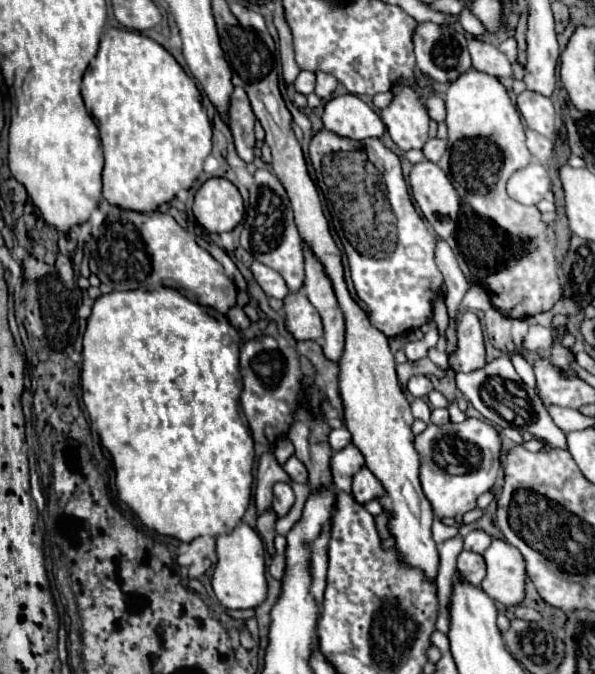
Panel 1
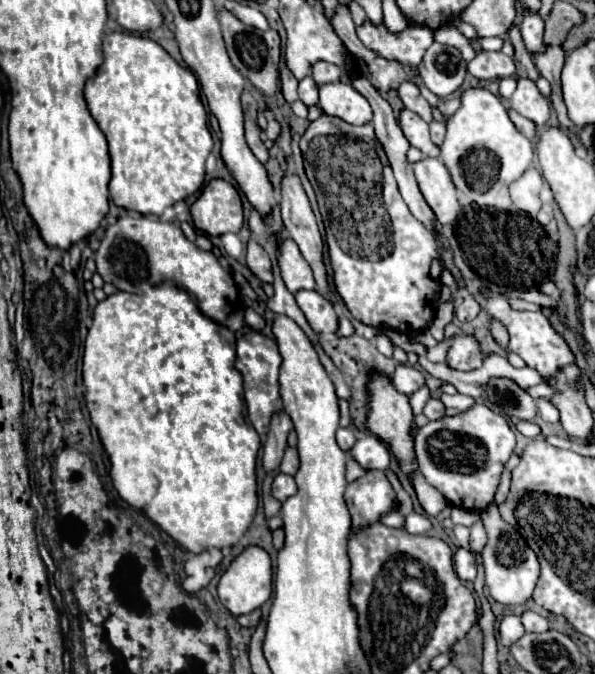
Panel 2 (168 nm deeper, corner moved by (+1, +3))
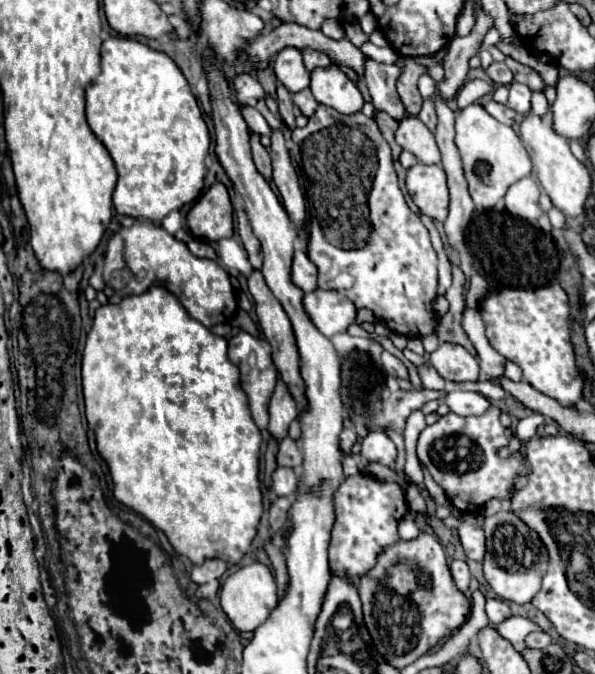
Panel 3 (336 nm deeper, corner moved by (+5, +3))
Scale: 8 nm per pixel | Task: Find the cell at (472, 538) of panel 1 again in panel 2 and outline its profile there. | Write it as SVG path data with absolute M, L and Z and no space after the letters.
M475 522L475 524L471 526L469 548L471 548L473 552L481 552L481 550L483 550L483 546L485 546L485 542L487 542L487 534L485 534L485 528L483 528L483 524L481 524L481 522Z

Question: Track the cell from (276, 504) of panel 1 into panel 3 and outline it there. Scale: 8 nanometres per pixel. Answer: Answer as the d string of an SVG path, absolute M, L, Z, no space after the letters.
M279 466L273 474L273 490L277 496L293 496L295 490L299 486L299 480L293 472L293 468L285 468L285 466Z

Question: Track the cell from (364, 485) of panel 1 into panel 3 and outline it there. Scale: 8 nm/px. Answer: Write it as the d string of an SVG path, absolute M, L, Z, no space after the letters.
M365 472L347 476L335 494L335 526L329 546L329 564L333 576L347 576L353 586L359 586L359 578L373 568L377 556L389 544L399 540L397 522L405 516L405 494L395 482L381 482Z

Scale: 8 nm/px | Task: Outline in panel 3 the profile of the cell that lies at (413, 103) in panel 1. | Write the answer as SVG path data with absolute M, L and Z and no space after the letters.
M405 118L395 132L395 140L401 148L409 150L423 164L441 162L441 154L439 154L435 136L419 118Z

